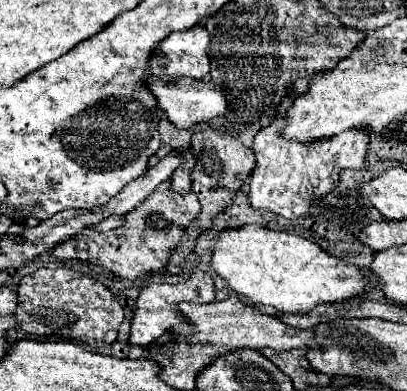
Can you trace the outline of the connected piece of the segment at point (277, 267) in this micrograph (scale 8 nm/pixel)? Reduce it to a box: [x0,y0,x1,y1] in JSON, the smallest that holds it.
[211,224,369,314]

